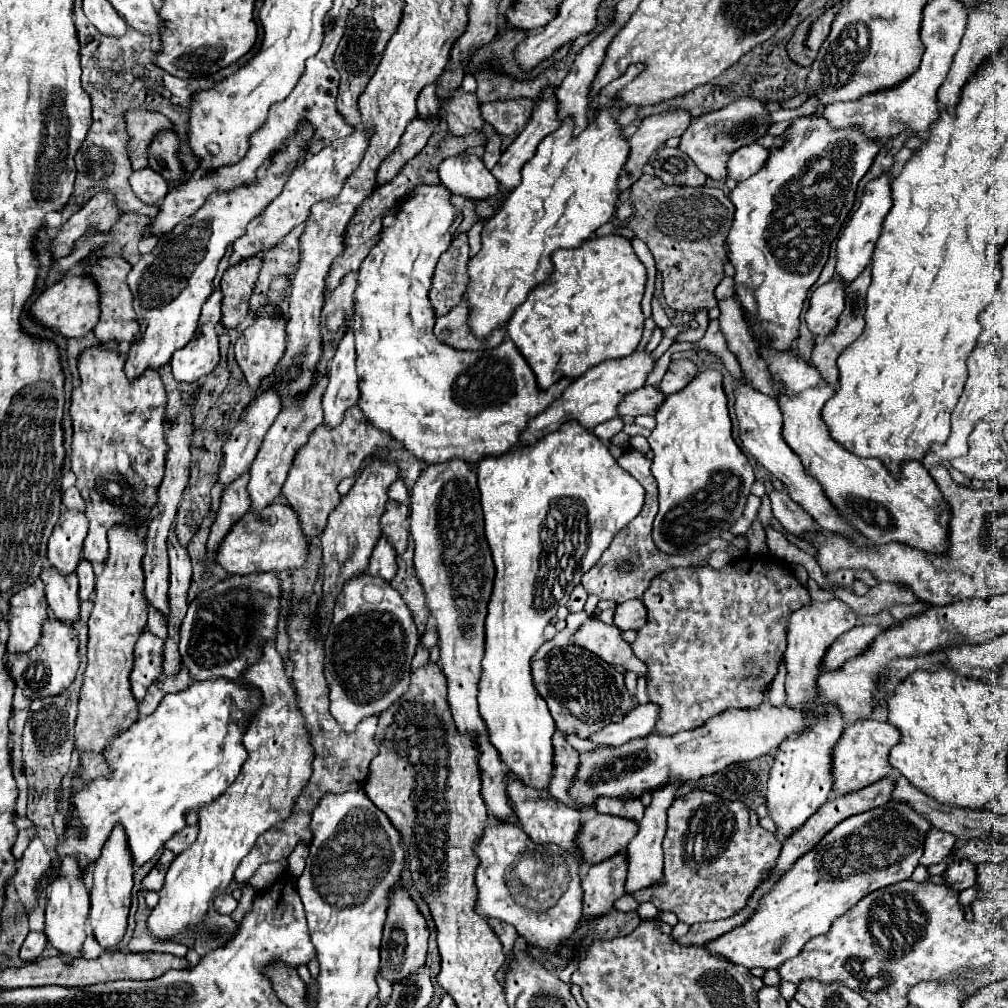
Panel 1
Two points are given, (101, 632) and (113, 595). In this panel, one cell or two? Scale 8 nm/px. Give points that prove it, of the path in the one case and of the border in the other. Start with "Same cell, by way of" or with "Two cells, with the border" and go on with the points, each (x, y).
Same cell, by way of (117, 619)

